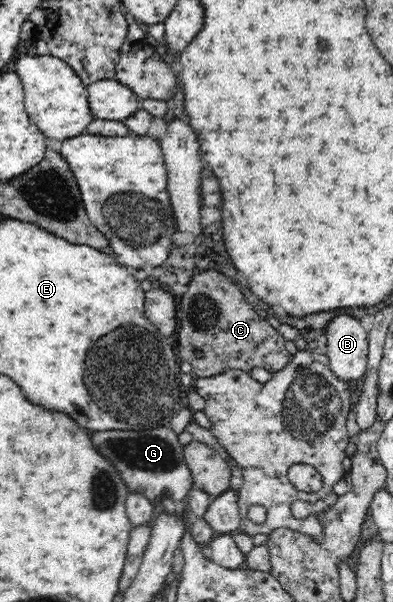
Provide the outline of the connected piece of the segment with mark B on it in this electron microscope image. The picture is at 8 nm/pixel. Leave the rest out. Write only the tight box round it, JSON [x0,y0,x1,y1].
[325,313,368,382]

